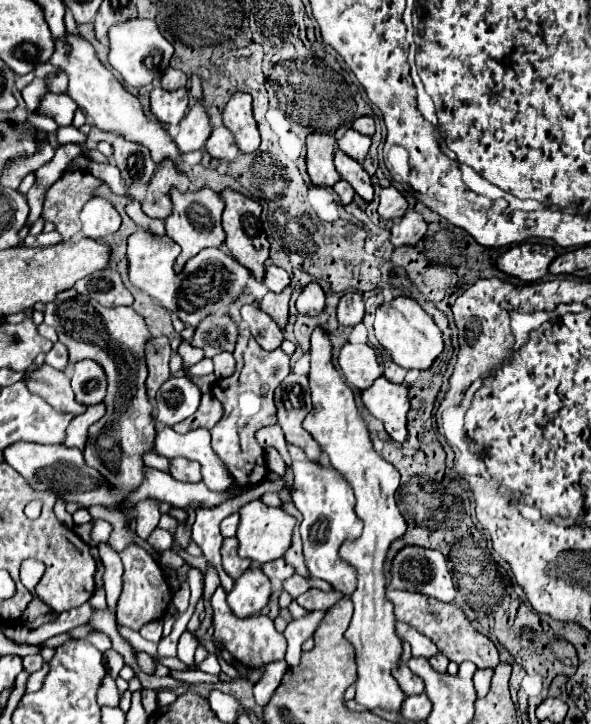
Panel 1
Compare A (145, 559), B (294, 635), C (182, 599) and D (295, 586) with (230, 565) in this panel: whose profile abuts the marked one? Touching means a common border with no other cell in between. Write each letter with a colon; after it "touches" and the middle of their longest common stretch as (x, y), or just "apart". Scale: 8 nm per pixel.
A: apart
B: apart
C: apart
D: apart

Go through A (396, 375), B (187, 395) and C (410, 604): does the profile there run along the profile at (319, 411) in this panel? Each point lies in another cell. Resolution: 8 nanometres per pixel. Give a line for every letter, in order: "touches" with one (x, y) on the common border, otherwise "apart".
A: apart
B: apart
C: touches (391, 603)

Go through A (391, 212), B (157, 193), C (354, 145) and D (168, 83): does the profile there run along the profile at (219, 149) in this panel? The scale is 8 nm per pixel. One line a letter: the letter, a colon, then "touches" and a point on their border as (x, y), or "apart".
A: apart
B: apart
C: apart
D: apart

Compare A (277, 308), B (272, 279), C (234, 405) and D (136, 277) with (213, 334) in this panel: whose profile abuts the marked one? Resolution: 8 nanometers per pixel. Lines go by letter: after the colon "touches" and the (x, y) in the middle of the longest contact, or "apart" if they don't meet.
A: apart
B: apart
C: touches (236, 338)
D: touches (209, 315)

